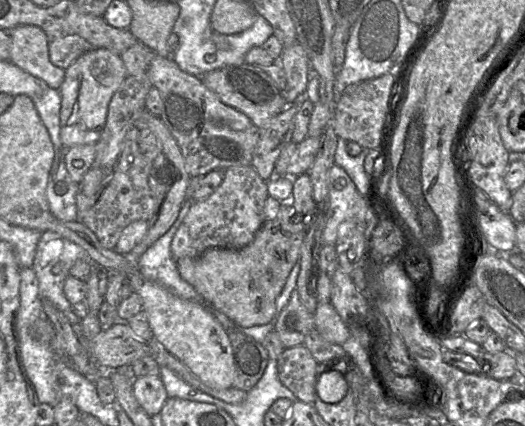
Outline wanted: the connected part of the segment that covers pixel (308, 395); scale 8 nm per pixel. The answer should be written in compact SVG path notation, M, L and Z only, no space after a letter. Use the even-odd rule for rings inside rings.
M304 345L287 348L277 360L278 378L299 401L313 404L317 365Z

